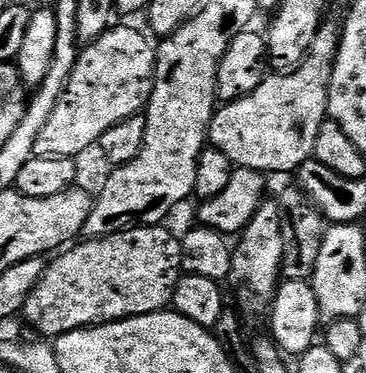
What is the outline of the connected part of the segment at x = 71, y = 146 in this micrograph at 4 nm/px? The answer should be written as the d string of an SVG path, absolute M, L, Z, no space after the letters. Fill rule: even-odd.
M110 27L93 44L80 49L81 57L74 62L73 73L68 73L65 89L55 102L55 110L51 110L51 118L47 118L47 126L35 138L33 155L80 157L80 152L100 142L111 126L138 115L148 105L157 69L154 45L149 45L150 37L144 31L117 27Z

